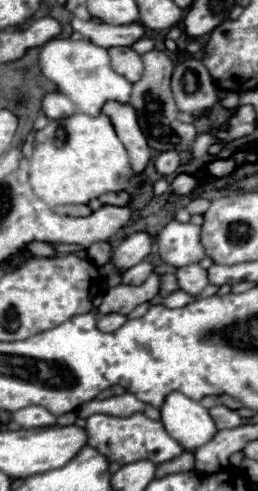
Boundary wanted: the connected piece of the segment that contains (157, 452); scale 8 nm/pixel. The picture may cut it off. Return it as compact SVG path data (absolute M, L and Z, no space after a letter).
M134 413L130 417L108 417L108 415L92 415L86 419L86 435L88 445L100 451L108 461L116 461L120 465L148 459L154 465L170 461L184 453L184 447L176 443L160 421L152 421L142 413Z

